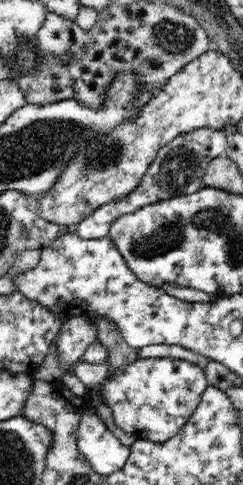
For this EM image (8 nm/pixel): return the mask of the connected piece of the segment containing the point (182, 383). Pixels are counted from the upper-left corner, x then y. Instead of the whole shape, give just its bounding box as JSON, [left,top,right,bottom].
[94,358,207,443]

